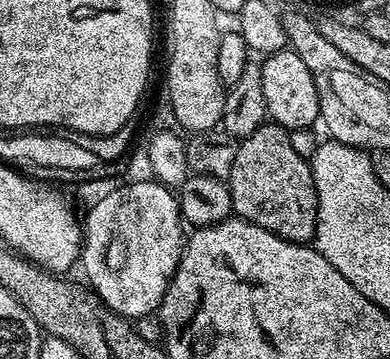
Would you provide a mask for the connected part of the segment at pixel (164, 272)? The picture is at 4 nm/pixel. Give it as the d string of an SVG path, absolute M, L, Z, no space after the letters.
M145 177L141 183L124 183L108 191L88 211L82 223L79 266L84 266L87 286L95 291L101 304L129 321L159 312L166 289L180 264L186 242L186 227L180 218L180 201L173 188Z

